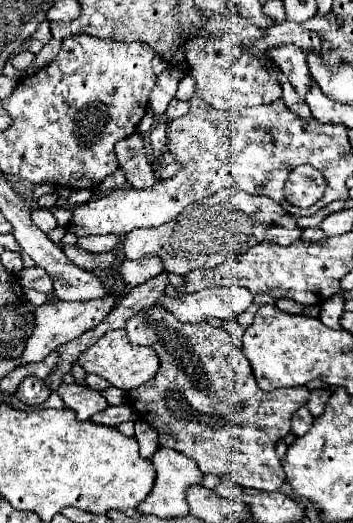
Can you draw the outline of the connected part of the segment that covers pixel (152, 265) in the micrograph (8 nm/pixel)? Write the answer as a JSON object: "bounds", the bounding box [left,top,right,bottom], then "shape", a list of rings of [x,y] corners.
{"bounds":[121,257,163,287],"shape":[[[143,257],[137,261],[123,261],[121,263],[121,277],[129,287],[141,285],[151,277],[163,273],[163,263],[157,257]]]}

